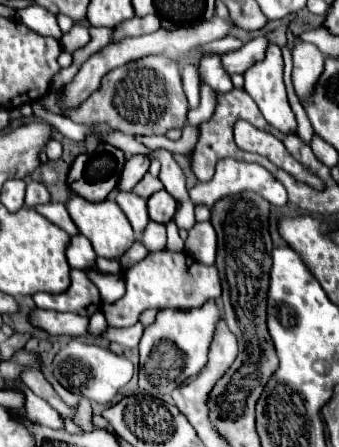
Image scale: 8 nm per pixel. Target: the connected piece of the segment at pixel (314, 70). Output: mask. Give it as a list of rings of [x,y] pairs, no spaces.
[[[297,41],[295,47],[291,49],[293,55],[293,87],[297,97],[309,97],[309,93],[313,91],[315,81],[319,79],[321,71],[323,71],[323,53],[319,49],[315,49],[315,45],[305,43],[305,41]]]

